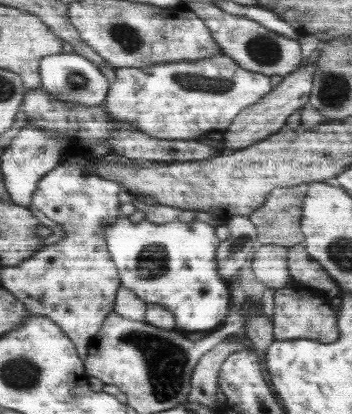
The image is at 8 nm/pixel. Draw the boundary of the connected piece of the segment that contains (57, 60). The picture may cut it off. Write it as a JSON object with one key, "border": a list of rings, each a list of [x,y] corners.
{"border":[[[60,53],[46,56],[41,60],[41,88],[49,92],[56,100],[97,106],[108,97],[109,83],[102,71],[91,61],[78,53]]]}

